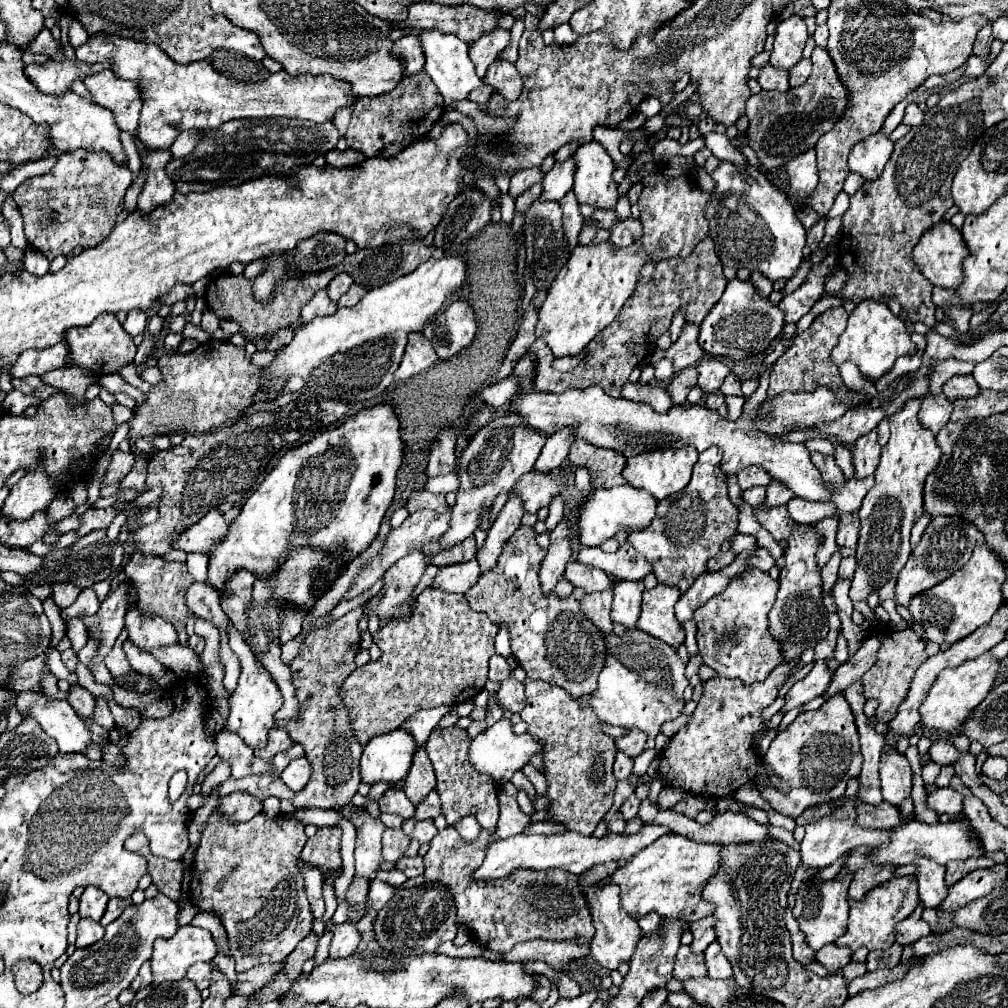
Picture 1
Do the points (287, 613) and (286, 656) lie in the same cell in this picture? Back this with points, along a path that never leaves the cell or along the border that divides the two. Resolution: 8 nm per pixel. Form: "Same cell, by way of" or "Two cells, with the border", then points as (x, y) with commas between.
Two cells, with the border (281, 645), (287, 644), (290, 640), (296, 639), (296, 636), (299, 636), (302, 633)

